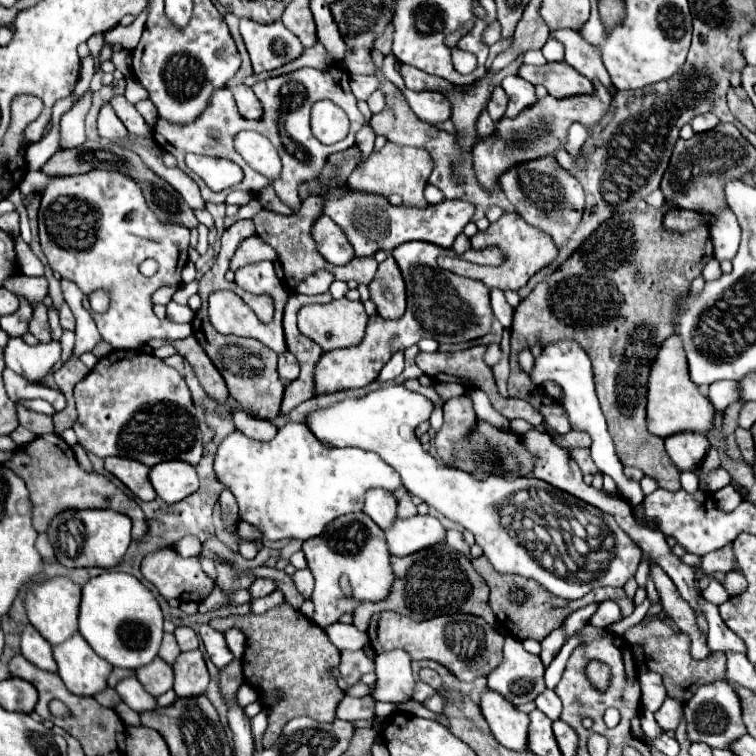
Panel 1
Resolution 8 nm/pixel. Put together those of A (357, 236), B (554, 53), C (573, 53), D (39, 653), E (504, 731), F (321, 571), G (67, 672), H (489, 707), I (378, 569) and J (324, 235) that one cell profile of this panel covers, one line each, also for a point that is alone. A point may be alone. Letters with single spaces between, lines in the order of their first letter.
A
B
C
D
E H
F I
G
J

